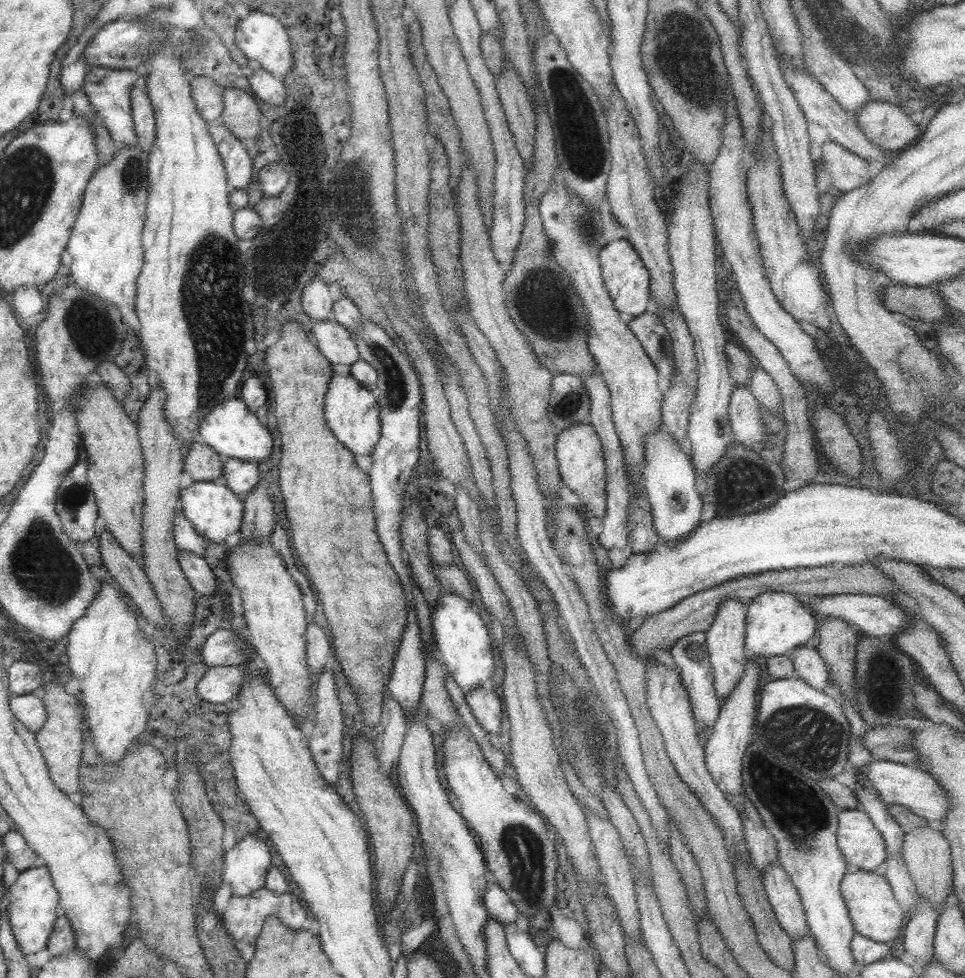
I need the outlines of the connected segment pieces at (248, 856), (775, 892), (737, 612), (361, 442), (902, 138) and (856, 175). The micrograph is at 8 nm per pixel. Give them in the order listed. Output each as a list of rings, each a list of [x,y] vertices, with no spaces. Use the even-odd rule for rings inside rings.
[[[244,836],[233,847],[225,852],[223,857],[222,873],[220,880],[229,886],[231,896],[245,898],[258,889],[265,888],[275,895],[283,895],[288,892],[285,877],[279,869],[270,866],[270,856],[267,845],[256,836]]]
[[[770,864],[759,871],[759,874],[766,900],[779,926],[791,940],[807,936],[805,915],[799,896],[787,873],[778,864]]]
[[[726,596],[716,610],[714,621],[704,630],[707,658],[713,677],[713,690],[720,705],[735,688],[746,663],[744,650],[744,618],[746,614],[741,611],[741,604],[742,602],[736,597]]]
[[[348,372],[344,375],[333,373],[324,396],[323,417],[335,440],[355,456],[369,456],[380,431],[375,396],[370,390],[363,388]]]
[[[867,101],[856,110],[854,119],[865,138],[883,151],[897,153],[917,138],[917,125],[909,120],[909,114],[889,103]]]
[[[831,142],[821,143],[820,168],[829,175],[829,184],[843,193],[865,184],[872,174],[873,167],[860,156]]]

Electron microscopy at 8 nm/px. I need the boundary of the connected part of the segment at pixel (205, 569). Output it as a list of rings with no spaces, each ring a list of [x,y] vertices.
[[[177,549],[177,562],[189,586],[197,594],[209,596],[217,592],[215,577],[203,557]]]

